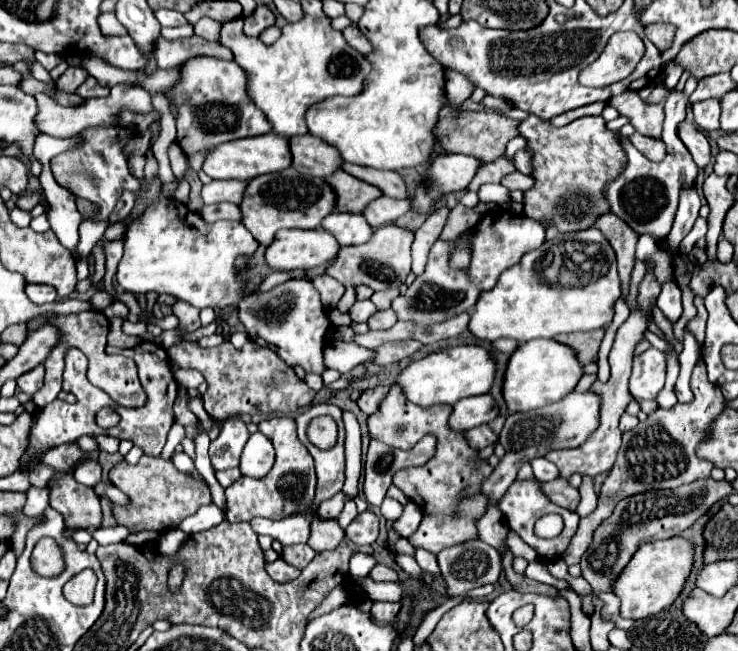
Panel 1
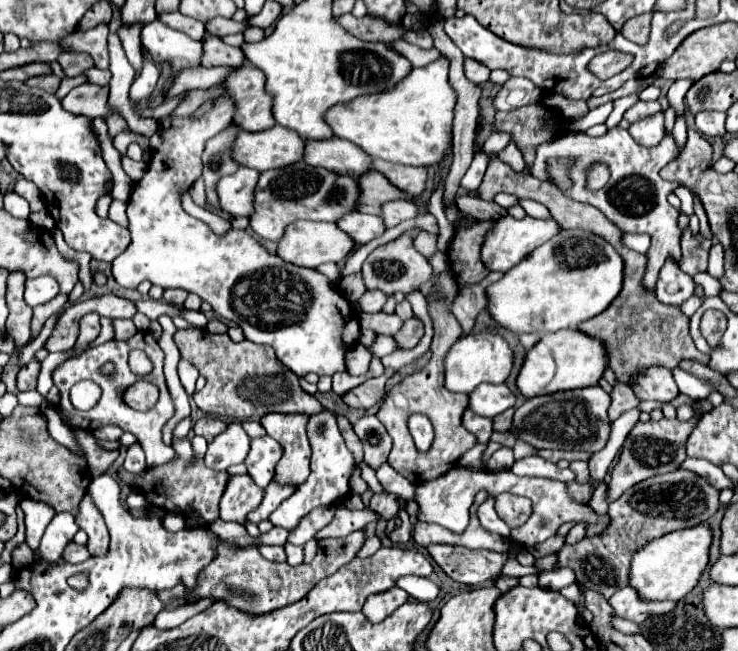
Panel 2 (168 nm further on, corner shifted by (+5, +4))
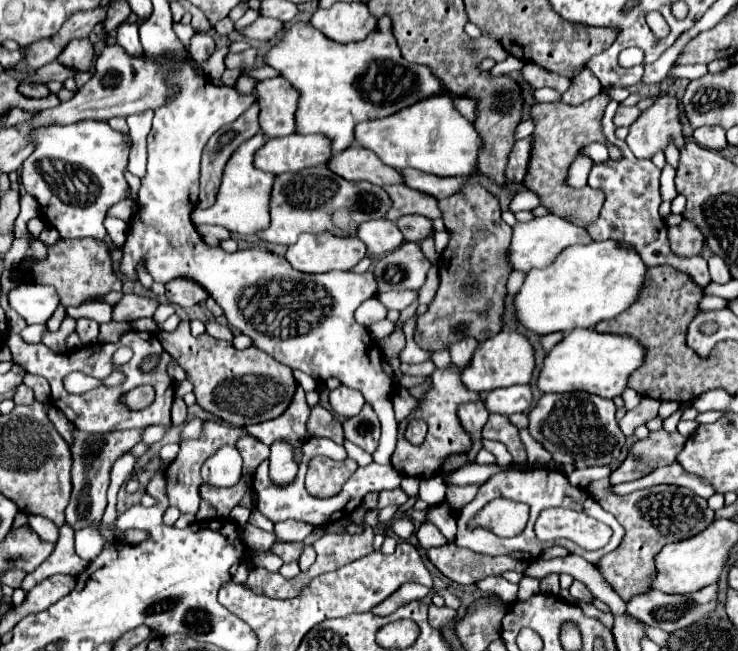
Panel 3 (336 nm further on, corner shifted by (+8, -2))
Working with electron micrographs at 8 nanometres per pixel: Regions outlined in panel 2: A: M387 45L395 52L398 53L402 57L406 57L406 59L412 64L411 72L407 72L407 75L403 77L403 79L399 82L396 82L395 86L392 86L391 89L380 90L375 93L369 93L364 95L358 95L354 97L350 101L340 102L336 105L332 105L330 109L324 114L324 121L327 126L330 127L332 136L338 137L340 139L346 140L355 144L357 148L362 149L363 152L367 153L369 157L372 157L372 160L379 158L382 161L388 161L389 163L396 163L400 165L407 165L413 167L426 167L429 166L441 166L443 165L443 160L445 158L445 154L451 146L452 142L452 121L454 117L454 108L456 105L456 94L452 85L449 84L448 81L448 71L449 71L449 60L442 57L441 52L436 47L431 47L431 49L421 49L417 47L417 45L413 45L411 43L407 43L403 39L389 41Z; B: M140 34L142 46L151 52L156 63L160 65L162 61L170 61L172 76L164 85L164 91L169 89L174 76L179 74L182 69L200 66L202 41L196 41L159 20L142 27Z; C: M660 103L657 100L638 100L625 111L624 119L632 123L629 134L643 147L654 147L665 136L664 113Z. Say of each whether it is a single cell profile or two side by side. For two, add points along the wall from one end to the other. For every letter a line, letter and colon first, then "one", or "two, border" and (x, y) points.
A: two, border (441, 57), (429, 64), (412, 68)
B: one
C: two, border (662, 111), (655, 112), (632, 123)

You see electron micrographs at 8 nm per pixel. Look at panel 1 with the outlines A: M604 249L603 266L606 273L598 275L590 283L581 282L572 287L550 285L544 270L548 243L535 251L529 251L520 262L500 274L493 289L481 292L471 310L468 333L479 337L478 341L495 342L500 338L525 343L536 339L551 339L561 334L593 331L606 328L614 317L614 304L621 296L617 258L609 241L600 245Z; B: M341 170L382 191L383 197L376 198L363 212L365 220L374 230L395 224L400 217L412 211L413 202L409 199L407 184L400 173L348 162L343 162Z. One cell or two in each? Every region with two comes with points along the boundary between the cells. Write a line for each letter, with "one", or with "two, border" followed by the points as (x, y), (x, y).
A: one
B: two, border (383, 195), (386, 194), (400, 199), (408, 198)

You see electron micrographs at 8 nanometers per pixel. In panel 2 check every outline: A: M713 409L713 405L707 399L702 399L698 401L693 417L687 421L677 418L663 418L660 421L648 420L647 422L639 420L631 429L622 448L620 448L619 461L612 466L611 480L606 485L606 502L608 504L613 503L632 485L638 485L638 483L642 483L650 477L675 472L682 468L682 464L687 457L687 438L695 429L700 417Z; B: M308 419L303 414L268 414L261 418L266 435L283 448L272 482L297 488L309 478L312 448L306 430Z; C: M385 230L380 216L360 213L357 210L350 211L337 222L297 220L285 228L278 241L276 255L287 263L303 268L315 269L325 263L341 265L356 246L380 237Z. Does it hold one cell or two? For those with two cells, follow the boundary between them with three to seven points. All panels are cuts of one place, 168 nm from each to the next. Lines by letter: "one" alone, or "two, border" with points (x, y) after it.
A: one
B: one
C: two, border (336, 222), (336, 225), (356, 245)

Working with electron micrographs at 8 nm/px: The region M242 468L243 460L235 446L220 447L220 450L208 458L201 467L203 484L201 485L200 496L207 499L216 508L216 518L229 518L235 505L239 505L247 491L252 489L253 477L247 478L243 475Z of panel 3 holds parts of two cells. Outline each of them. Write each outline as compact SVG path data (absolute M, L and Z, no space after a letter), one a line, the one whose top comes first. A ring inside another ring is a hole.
M222 446L201 467L201 477L207 486L228 488L242 478L243 460L235 446Z
M242 474L240 482L236 486L228 488L211 487L207 483L201 485L200 496L207 499L214 508L216 508L216 518L229 518L230 512L235 505L240 504L240 500L244 498L248 490L252 489L253 477L247 478Z

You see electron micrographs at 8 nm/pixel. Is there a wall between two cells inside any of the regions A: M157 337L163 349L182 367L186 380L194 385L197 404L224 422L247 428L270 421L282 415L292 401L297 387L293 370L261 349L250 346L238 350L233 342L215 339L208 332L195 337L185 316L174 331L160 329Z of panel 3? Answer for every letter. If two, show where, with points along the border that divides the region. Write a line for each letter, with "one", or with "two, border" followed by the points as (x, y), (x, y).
A: one

